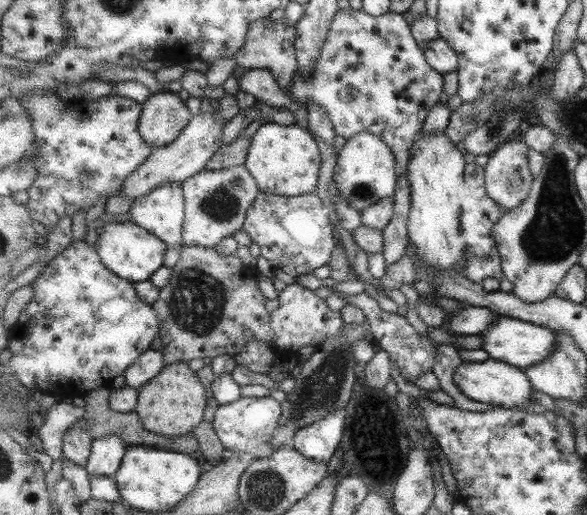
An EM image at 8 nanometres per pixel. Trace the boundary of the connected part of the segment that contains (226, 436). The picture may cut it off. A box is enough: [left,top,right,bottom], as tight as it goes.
[212,396,282,460]

